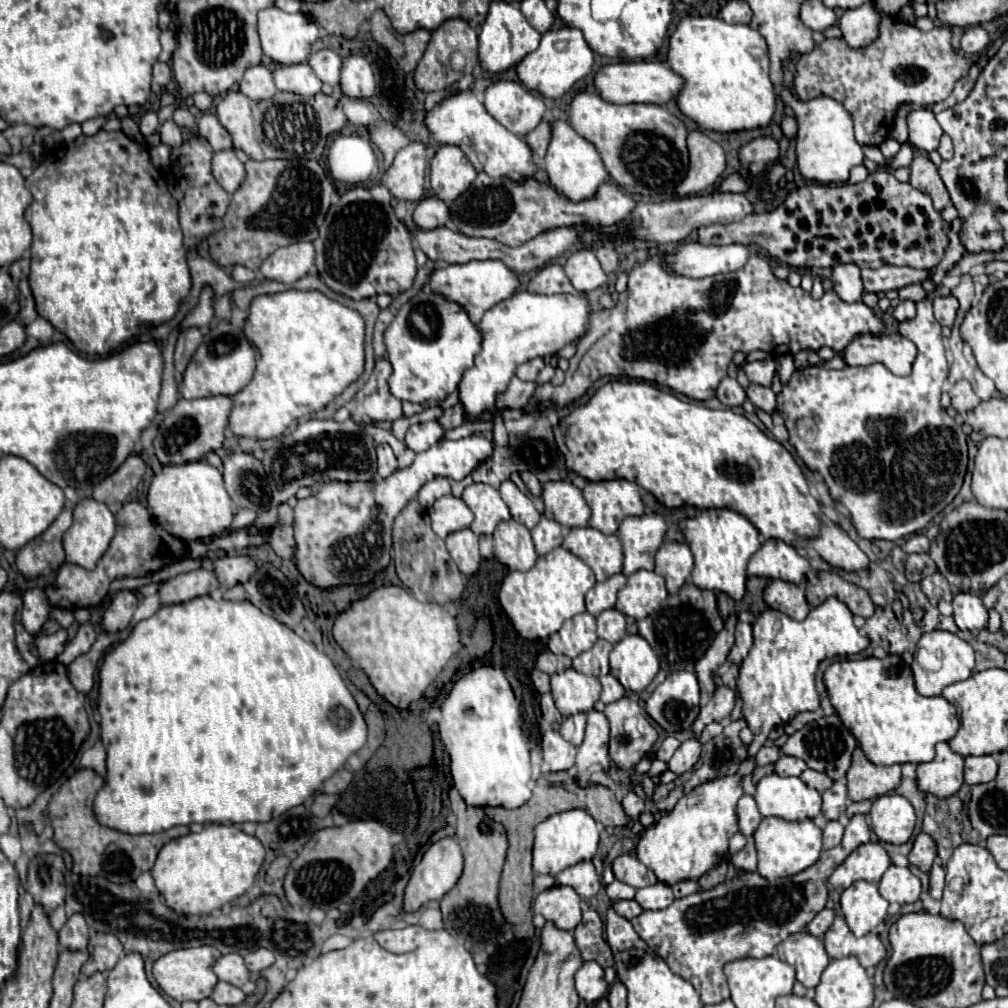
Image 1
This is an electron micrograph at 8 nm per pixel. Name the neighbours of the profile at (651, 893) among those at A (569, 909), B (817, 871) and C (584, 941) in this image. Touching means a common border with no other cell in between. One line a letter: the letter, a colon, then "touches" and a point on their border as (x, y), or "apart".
A: apart
B: touches (660, 909)
C: apart

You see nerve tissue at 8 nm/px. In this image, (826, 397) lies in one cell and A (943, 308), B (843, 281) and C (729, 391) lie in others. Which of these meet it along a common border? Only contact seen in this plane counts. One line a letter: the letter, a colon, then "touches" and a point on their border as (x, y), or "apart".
A: touches (933, 312)
B: apart
C: apart

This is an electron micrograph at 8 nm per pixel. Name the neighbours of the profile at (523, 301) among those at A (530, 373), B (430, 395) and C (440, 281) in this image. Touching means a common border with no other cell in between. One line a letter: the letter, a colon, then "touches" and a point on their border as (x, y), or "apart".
A: touches (527, 361)
B: touches (474, 357)
C: touches (497, 303)

